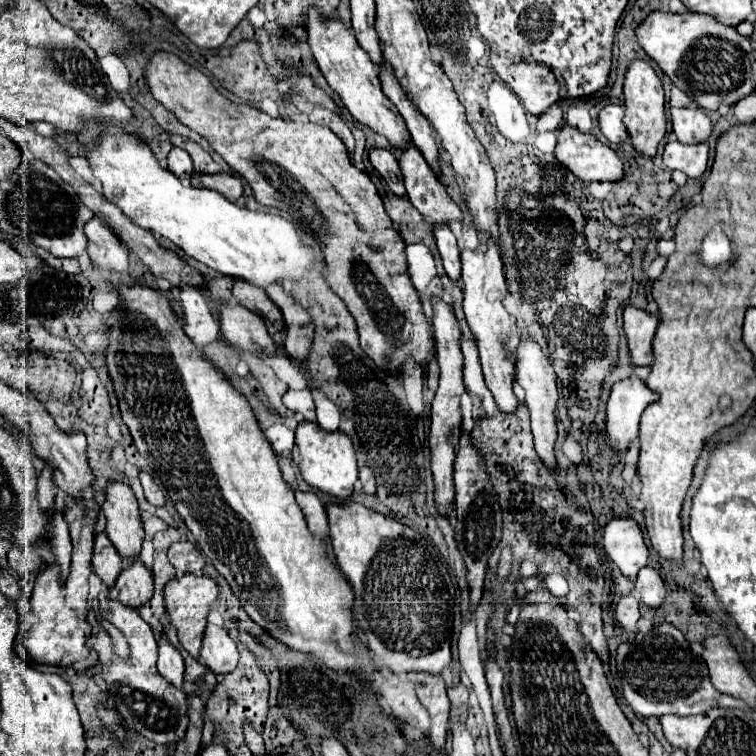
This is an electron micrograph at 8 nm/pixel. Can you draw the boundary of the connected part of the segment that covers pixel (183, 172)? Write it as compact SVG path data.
M179 147L171 149L167 163L169 163L169 171L177 177L191 177L191 173L193 173L193 163L191 163L189 153Z

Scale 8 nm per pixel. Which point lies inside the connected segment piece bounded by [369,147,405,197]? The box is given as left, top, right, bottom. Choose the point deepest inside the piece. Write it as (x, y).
(384, 161)

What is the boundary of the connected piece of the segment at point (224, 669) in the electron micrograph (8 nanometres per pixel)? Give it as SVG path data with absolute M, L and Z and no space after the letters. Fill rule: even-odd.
M207 625L205 637L203 637L201 659L205 661L205 667L213 671L215 675L231 673L239 661L237 641L231 639L223 627Z

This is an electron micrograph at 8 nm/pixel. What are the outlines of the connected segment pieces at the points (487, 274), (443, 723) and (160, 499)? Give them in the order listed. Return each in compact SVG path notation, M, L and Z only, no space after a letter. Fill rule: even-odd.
M463 211L463 239L465 239L465 249L461 251L461 283L463 283L463 311L469 321L469 327L477 339L479 347L479 361L483 367L485 375L485 385L495 397L497 407L503 413L513 413L517 407L517 397L513 393L513 375L515 375L515 347L519 343L517 337L517 327L515 327L515 317L507 313L503 307L503 293L505 293L505 275L503 275L503 263L501 255L497 249L495 239L487 239L485 251L475 253L477 247L481 245L479 231L475 229L475 223L469 213Z
M407 673L405 679L413 683L421 705L429 711L431 717L429 741L433 745L433 751L441 753L449 731L449 699L445 693L445 683L441 677L435 679L433 675L423 673Z
M139 473L139 477L141 477L141 485L143 485L143 489L145 489L145 497L147 497L147 501L151 503L151 505L165 505L165 495L163 495L163 491L161 491L161 487L153 481L153 477L149 475L149 473Z

